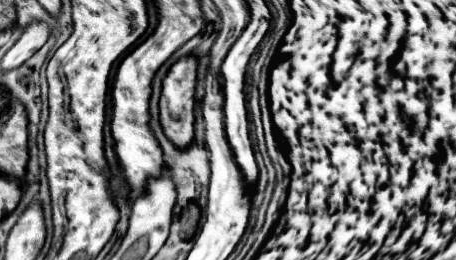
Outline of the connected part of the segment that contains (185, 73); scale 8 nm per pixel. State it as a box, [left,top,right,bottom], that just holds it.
[159,54,197,148]

